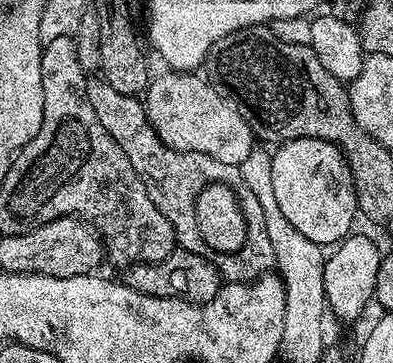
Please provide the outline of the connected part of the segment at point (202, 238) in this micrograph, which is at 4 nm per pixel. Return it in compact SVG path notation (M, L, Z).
M102 77L89 78L88 100L90 105L94 105L94 113L98 113L98 121L102 121L106 133L110 133L112 140L124 150L130 165L134 165L134 169L144 180L150 193L150 201L154 201L154 205L162 209L166 221L170 221L177 244L183 250L198 253L207 259L213 258L212 243L204 232L204 217L196 211L196 202L211 183L217 183L218 186L232 191L232 208L227 211L224 207L212 207L208 211L209 217L220 223L227 219L232 223L241 223L245 231L244 244L233 255L215 256L216 270L228 281L251 281L275 268L274 245L270 245L270 237L266 233L262 205L258 205L258 197L250 193L250 185L242 181L239 167L226 165L206 153L175 151L173 147L167 147L156 136L143 102L135 95L118 93L114 85L110 85Z

